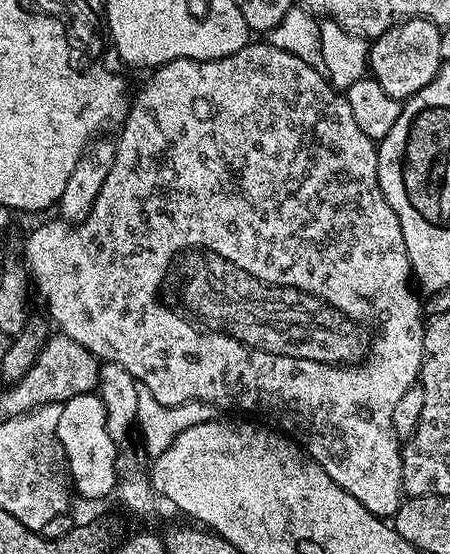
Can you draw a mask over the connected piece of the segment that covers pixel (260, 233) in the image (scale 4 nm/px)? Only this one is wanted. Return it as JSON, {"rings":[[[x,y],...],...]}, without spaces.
{"rings":[[[250,41],[250,43],[248,43],[248,45],[246,45],[246,47],[244,47],[244,48],[243,48],[243,49],[239,49],[239,53],[231,53],[231,54],[230,54],[230,55],[228,55],[228,56],[227,56],[227,57],[223,57],[223,58],[222,58],[222,59],[212,59],[212,60],[211,60],[211,61],[207,61],[207,62],[206,62],[206,63],[200,63],[200,62],[199,62],[199,60],[198,60],[198,59],[176,59],[176,60],[175,60],[175,61],[171,61],[171,62],[170,62],[170,63],[165,63],[165,64],[163,64],[163,65],[162,65],[162,67],[158,67],[158,68],[156,68],[156,70],[154,70],[154,71],[153,71],[153,72],[152,72],[152,74],[150,74],[150,75],[153,75],[153,76],[151,76],[151,77],[150,77],[150,79],[149,79],[149,80],[147,80],[147,81],[146,81],[146,83],[145,83],[145,84],[143,84],[143,85],[142,85],[142,87],[141,87],[141,92],[139,92],[139,93],[138,93],[138,95],[137,95],[137,96],[135,96],[135,97],[134,97],[134,99],[133,99],[133,96],[132,96],[132,99],[131,99],[131,104],[130,104],[130,105],[129,105],[129,106],[128,106],[128,109],[127,109],[127,114],[126,114],[126,115],[125,115],[125,116],[124,116],[124,119],[123,119],[123,122],[122,122],[122,123],[121,123],[121,124],[120,124],[120,126],[121,126],[121,125],[122,125],[122,127],[121,127],[121,136],[119,136],[119,137],[118,137],[118,136],[116,136],[116,139],[115,139],[115,142],[116,142],[116,144],[117,144],[117,152],[116,152],[116,153],[115,153],[115,165],[111,165],[111,173],[107,173],[107,181],[103,181],[103,189],[99,189],[99,197],[95,197],[95,205],[94,205],[94,206],[93,206],[93,208],[92,208],[92,209],[91,209],[91,213],[90,213],[90,214],[89,214],[89,215],[88,215],[88,217],[86,217],[86,219],[84,219],[84,220],[83,220],[83,221],[82,221],[82,223],[79,223],[79,224],[76,224],[76,225],[74,225],[74,224],[72,224],[72,223],[66,223],[66,222],[65,222],[65,220],[64,220],[64,219],[62,219],[62,218],[60,218],[60,217],[54,217],[54,219],[49,219],[49,220],[47,220],[47,221],[46,221],[46,223],[41,223],[41,224],[39,224],[39,225],[38,225],[38,227],[37,227],[37,228],[35,228],[35,229],[34,229],[34,231],[33,231],[33,232],[31,232],[31,233],[30,233],[30,235],[29,235],[29,236],[27,236],[27,237],[26,237],[26,239],[25,239],[25,259],[24,259],[24,258],[23,258],[23,263],[24,263],[24,266],[25,266],[25,267],[26,267],[26,268],[27,268],[27,270],[28,270],[28,278],[29,278],[29,279],[30,279],[30,280],[31,280],[31,283],[32,283],[32,286],[33,286],[33,287],[34,287],[34,288],[35,288],[35,286],[37,286],[37,295],[38,295],[38,297],[39,297],[39,298],[41,298],[41,299],[42,299],[42,301],[43,301],[43,302],[45,302],[45,308],[43,308],[43,311],[44,311],[44,314],[45,314],[45,315],[47,315],[47,316],[48,316],[48,317],[49,317],[49,319],[50,319],[50,320],[51,320],[51,323],[52,323],[52,326],[53,326],[53,327],[54,327],[54,328],[56,328],[56,330],[57,330],[57,331],[58,331],[58,332],[60,332],[60,334],[63,334],[63,335],[66,335],[66,336],[68,336],[68,338],[69,338],[69,339],[71,339],[71,340],[73,340],[73,341],[79,341],[79,345],[83,345],[83,347],[84,347],[84,348],[85,348],[85,349],[87,349],[87,350],[88,350],[88,351],[89,351],[89,352],[91,352],[91,353],[92,353],[92,354],[93,354],[93,355],[95,355],[95,356],[97,356],[97,358],[98,358],[98,360],[101,360],[101,361],[104,361],[104,362],[107,362],[107,363],[118,363],[118,364],[119,364],[119,365],[123,365],[123,369],[127,369],[127,373],[131,373],[131,377],[135,377],[135,378],[136,378],[136,379],[137,379],[137,382],[138,382],[138,384],[140,384],[140,386],[142,386],[142,387],[145,387],[145,388],[147,388],[147,390],[149,390],[149,392],[150,392],[150,393],[151,393],[151,397],[155,397],[155,401],[159,401],[159,405],[167,405],[167,406],[168,406],[168,407],[174,407],[174,406],[175,406],[175,405],[183,405],[183,404],[184,404],[184,403],[210,403],[210,405],[212,405],[212,406],[213,406],[213,408],[215,408],[215,409],[220,409],[220,410],[221,410],[221,407],[222,407],[222,409],[223,409],[223,410],[225,410],[225,411],[222,411],[222,412],[225,412],[225,413],[237,413],[237,412],[241,412],[241,413],[253,413],[253,412],[249,412],[249,411],[258,411],[258,413],[259,413],[259,414],[261,414],[261,415],[266,415],[266,417],[265,417],[265,416],[261,416],[261,417],[264,417],[264,418],[265,418],[265,419],[266,419],[266,420],[269,420],[269,419],[274,419],[274,421],[273,421],[273,420],[269,420],[269,421],[272,421],[272,422],[273,422],[273,423],[274,423],[274,424],[276,424],[276,426],[277,426],[277,427],[278,427],[278,428],[280,428],[280,430],[281,430],[281,431],[282,431],[282,432],[284,432],[284,434],[285,434],[285,435],[286,435],[286,436],[289,436],[289,437],[292,437],[292,438],[293,438],[293,439],[294,439],[294,440],[296,440],[296,442],[297,442],[297,443],[298,443],[298,444],[299,444],[299,446],[300,446],[300,448],[301,448],[301,450],[302,450],[302,452],[304,452],[304,454],[306,454],[306,455],[308,455],[308,456],[309,456],[309,458],[310,458],[310,459],[314,459],[314,460],[315,460],[315,461],[316,461],[316,462],[317,462],[317,464],[319,464],[319,465],[320,465],[320,466],[321,466],[321,467],[322,467],[322,468],[323,468],[323,469],[324,469],[324,470],[325,470],[325,472],[326,472],[326,473],[327,473],[327,477],[331,477],[331,481],[335,481],[335,485],[339,485],[339,486],[340,486],[340,487],[341,487],[341,488],[342,488],[342,489],[344,489],[344,491],[346,491],[346,492],[347,492],[347,493],[351,493],[351,497],[355,497],[355,501],[359,501],[359,502],[360,502],[360,503],[362,503],[362,505],[364,505],[364,506],[365,506],[365,507],[366,507],[366,508],[367,508],[367,510],[369,510],[369,512],[371,512],[371,513],[372,513],[372,514],[373,514],[373,515],[380,515],[380,516],[382,516],[382,517],[392,517],[392,516],[394,516],[394,515],[396,515],[396,514],[397,514],[397,511],[398,511],[398,510],[399,510],[399,508],[401,508],[401,504],[402,504],[402,502],[403,502],[403,461],[402,461],[402,460],[401,460],[401,449],[402,449],[402,446],[403,446],[403,443],[402,443],[402,440],[400,440],[400,439],[398,439],[398,438],[397,438],[397,434],[396,434],[396,433],[395,433],[395,425],[391,425],[391,416],[392,416],[392,414],[394,414],[394,413],[395,413],[395,405],[396,405],[396,404],[398,404],[398,402],[399,402],[399,401],[400,401],[400,400],[401,400],[401,398],[402,398],[402,397],[403,397],[403,393],[407,393],[407,389],[411,389],[411,388],[412,388],[412,387],[413,387],[413,386],[415,386],[415,384],[416,384],[416,383],[417,383],[417,382],[418,382],[418,379],[419,379],[419,376],[420,376],[420,373],[421,373],[421,362],[423,362],[423,361],[424,361],[424,360],[425,360],[425,355],[424,355],[424,335],[425,335],[425,329],[426,329],[426,326],[427,326],[427,323],[426,323],[426,320],[425,320],[425,319],[424,319],[424,318],[423,318],[423,303],[422,303],[422,300],[421,300],[421,299],[420,299],[420,298],[419,298],[419,295],[418,295],[418,292],[417,292],[417,291],[416,291],[416,290],[415,290],[415,287],[414,287],[414,284],[413,284],[413,283],[412,283],[412,282],[411,282],[411,272],[410,272],[410,270],[409,270],[409,258],[408,258],[408,257],[407,257],[407,245],[406,245],[406,244],[405,244],[405,242],[404,242],[404,241],[403,241],[403,229],[402,229],[402,228],[401,228],[401,226],[400,226],[400,225],[399,225],[399,217],[395,217],[395,209],[391,209],[391,205],[390,205],[390,204],[389,204],[389,202],[388,202],[388,201],[387,201],[387,197],[386,197],[386,196],[385,196],[385,194],[384,194],[384,193],[383,193],[383,189],[382,189],[382,188],[381,188],[381,186],[380,186],[380,185],[379,185],[379,177],[378,177],[378,176],[377,176],[377,149],[378,149],[378,144],[377,144],[377,143],[376,143],[376,142],[374,142],[374,140],[371,140],[371,139],[369,139],[369,138],[368,138],[368,137],[367,137],[367,133],[363,133],[363,129],[359,129],[359,125],[358,125],[358,123],[357,123],[357,122],[355,122],[355,117],[354,117],[354,115],[352,115],[352,114],[351,114],[351,105],[347,105],[347,101],[346,101],[346,100],[345,100],[345,97],[344,97],[344,94],[342,94],[342,92],[341,92],[341,91],[340,91],[340,90],[338,90],[338,88],[336,88],[336,87],[334,87],[334,86],[333,86],[333,84],[332,84],[332,83],[330,83],[330,82],[329,82],[329,80],[328,80],[328,79],[326,79],[326,78],[325,78],[325,76],[324,76],[324,74],[322,74],[322,72],[320,72],[320,71],[316,71],[316,70],[315,70],[315,69],[311,69],[311,65],[307,65],[307,61],[299,61],[299,57],[294,57],[294,56],[293,56],[293,55],[292,55],[292,53],[283,53],[283,49],[275,49],[275,45],[271,45],[271,44],[270,44],[270,43],[269,43],[269,42],[267,42],[267,41],[261,41],[261,43],[257,43],[257,41]]]}

